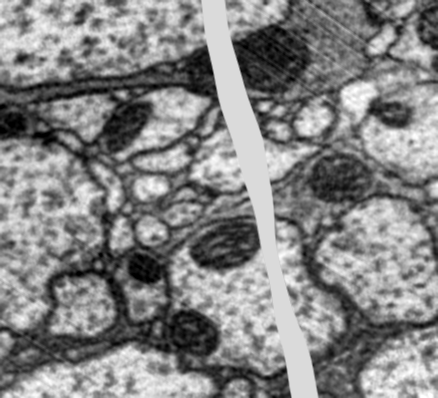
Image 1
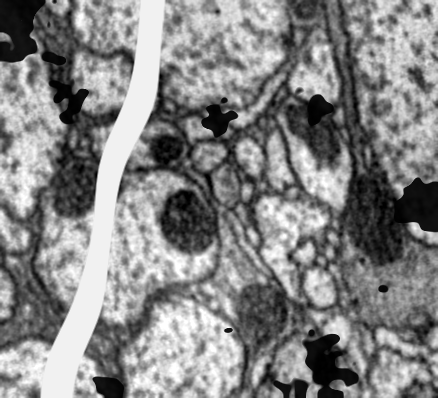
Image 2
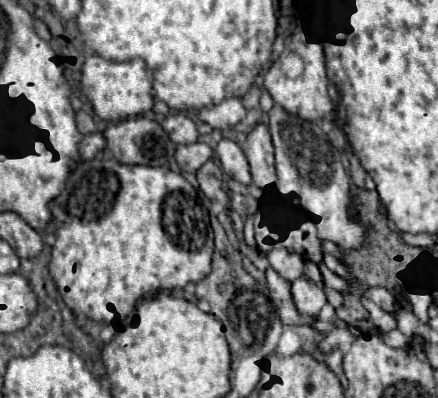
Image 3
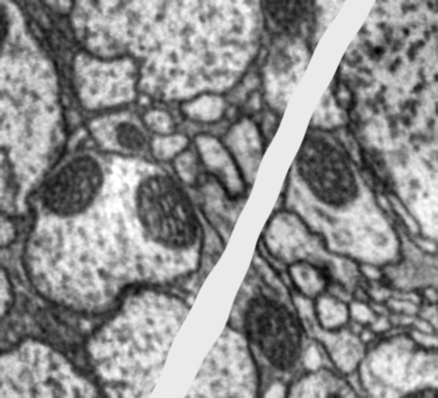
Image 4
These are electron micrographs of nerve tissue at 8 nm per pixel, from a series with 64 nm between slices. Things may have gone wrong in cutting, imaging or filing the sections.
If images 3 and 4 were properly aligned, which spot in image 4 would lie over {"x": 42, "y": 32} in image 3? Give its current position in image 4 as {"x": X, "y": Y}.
{"x": 31, "y": 27}

